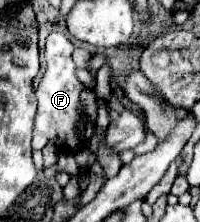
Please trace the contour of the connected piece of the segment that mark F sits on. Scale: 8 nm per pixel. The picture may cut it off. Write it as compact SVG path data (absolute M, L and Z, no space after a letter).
M53 32L47 38L47 72L37 88L37 116L35 116L35 128L43 132L51 144L59 146L61 150L75 150L81 144L77 122L83 116L83 102L81 102L81 90L83 84L75 76L75 64L73 64L73 44L59 32Z

